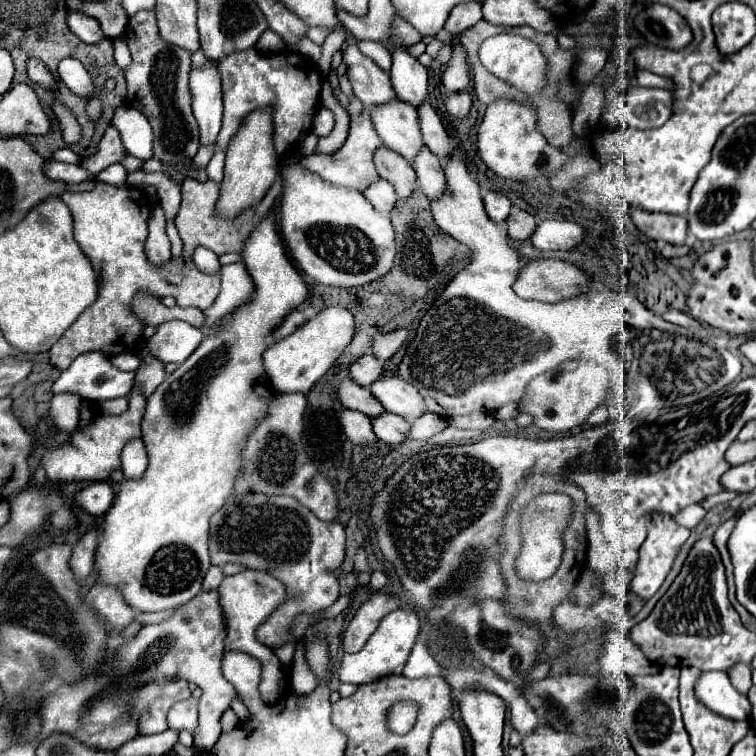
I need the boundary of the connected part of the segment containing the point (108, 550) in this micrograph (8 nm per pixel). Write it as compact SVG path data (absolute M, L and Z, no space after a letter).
M269 210L269 214L259 220L259 224L255 226L255 230L249 234L249 238L245 240L245 246L241 250L241 262L245 264L245 268L249 270L249 276L253 280L253 286L255 286L255 292L251 296L251 300L243 306L239 306L237 310L233 310L231 314L225 316L223 322L217 322L209 334L203 338L203 342L197 346L197 350L183 362L179 364L179 368L169 374L161 384L159 388L147 398L147 412L145 412L145 418L143 418L143 442L145 442L145 448L147 448L147 454L149 454L149 468L145 470L143 478L139 480L123 480L121 484L121 490L113 502L113 506L109 508L107 516L105 516L105 524L103 524L103 540L97 548L97 554L95 554L95 566L99 570L99 580L101 582L109 582L109 584L117 584L121 590L123 590L123 596L129 604L135 606L135 610L139 612L161 612L161 610L167 610L167 608L177 608L177 606L183 606L185 602L189 602L193 596L197 596L201 592L201 582L209 570L209 548L207 548L207 540L209 540L209 520L211 516L225 504L225 500L233 494L233 486L241 474L241 450L245 446L245 438L249 438L249 434L257 428L257 422L261 422L267 414L267 392L271 392L271 384L269 384L269 378L263 370L263 352L267 350L269 346L269 340L271 338L269 334L283 322L285 314L289 314L291 310L295 310L299 304L303 304L307 300L307 286L301 278L301 274L297 272L297 268L293 266L293 262L287 258L287 252L285 252L285 246L283 246L283 240L275 228L275 214L273 210Z

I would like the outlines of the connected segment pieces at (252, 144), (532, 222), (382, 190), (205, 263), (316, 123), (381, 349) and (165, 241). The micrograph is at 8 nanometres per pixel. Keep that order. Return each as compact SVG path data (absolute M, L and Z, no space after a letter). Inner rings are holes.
M253 110L245 116L239 130L231 138L227 146L227 158L225 158L225 178L221 182L221 198L217 202L217 212L221 216L237 216L245 208L253 206L257 200L265 196L269 186L277 178L277 166L279 158L273 148L273 110ZM275 164L275 168L273 168ZM275 170L275 174L273 174Z
M525 210L513 212L505 222L507 222L507 228L509 228L509 236L513 240L527 240L527 238L531 238L531 234L537 228L535 216L525 212Z
M385 180L375 182L375 186L367 188L363 194L369 198L369 202L373 204L373 208L375 208L375 210L385 212L385 214L387 214L387 212L391 212L391 210L395 208L395 204L397 204L395 188L393 188L393 186L389 186L389 182L385 182Z
M199 246L199 250L195 250L193 256L193 262L201 272L205 274L217 274L221 264L217 260L217 254L213 254L211 250L205 250Z
M319 108L319 112L317 112L315 118L313 118L313 128L311 128L311 132L317 134L317 136L327 136L327 134L333 130L333 126L335 126L335 116L333 116L333 112L327 110L327 108Z
M393 330L389 334L381 334L381 336L375 338L375 342L371 346L371 352L379 360L389 360L401 348L401 344L407 340L407 336L409 336L407 330Z
M157 207L149 219L149 234L145 242L145 254L153 264L161 264L171 258L171 243L166 234L166 219L161 207Z

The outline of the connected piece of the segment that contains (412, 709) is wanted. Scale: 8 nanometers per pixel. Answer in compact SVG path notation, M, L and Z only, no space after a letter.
M399 702L397 706L393 706L393 710L389 712L389 730L397 734L409 732L409 728L415 722L415 712L417 712L417 706L409 702Z

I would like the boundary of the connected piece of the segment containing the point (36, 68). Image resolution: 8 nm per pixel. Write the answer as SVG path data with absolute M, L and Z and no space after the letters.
M29 60L29 78L41 86L45 86L47 90L55 90L55 78L51 76L51 72L37 60Z

